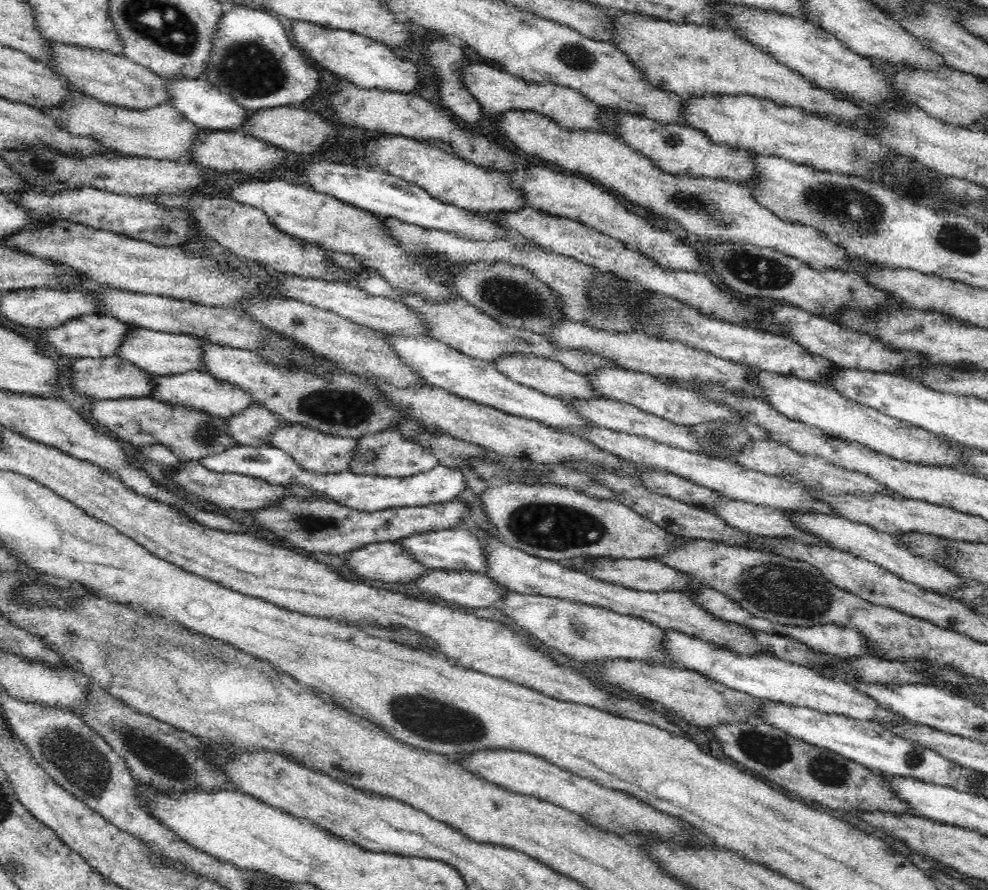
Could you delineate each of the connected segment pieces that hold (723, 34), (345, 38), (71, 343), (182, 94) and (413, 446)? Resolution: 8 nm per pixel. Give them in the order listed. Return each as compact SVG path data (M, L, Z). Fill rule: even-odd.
M611 11L610 25L610 45L626 54L651 84L670 94L687 99L706 95L750 95L770 99L781 106L800 107L808 113L826 114L842 120L858 120L864 114L868 116L864 107L857 108L854 103L834 98L831 92L822 90L788 65L778 62L773 54L742 41L735 32L698 24L675 24L670 20L626 11Z
M302 20L292 22L292 41L298 50L305 53L314 64L325 68L337 77L342 77L359 88L374 88L378 91L392 91L410 95L410 90L420 80L420 72L412 62L398 60L393 50L366 36L352 34L352 31L330 29Z
M84 314L68 320L61 324L61 326L52 329L43 329L41 337L47 340L48 344L52 346L54 352L66 358L74 357L92 357L100 358L113 355L114 349L118 343L123 339L125 330L132 327L128 324L122 324L119 320L110 316L101 316L100 314Z
M159 74L159 76L161 76L161 78L165 78L165 82L167 82L167 88L169 88L169 97L168 97L168 99L165 100L165 103L172 104L173 107L176 108L178 112L181 112L185 116L186 120L190 121L192 124L196 124L197 128L236 131L236 130L240 130L240 128L242 128L242 124L244 124L244 122L246 122L246 116L248 116L249 110L246 109L245 107L242 107L242 105L240 105L240 101L236 101L236 98L230 97L230 94L222 93L221 90L214 88L214 86L210 85L210 83L208 83L208 81L206 81L204 78L200 78L200 79L171 79L171 78L162 77L161 74Z
M382 430L379 433L368 434L357 439L357 446L366 453L366 458L354 460L354 464L349 466L349 470L359 475L380 475L385 477L408 477L418 473L428 472L437 465L436 456L429 452L417 441L406 439L399 434L394 434L390 430ZM376 453L378 458L371 458L371 454Z

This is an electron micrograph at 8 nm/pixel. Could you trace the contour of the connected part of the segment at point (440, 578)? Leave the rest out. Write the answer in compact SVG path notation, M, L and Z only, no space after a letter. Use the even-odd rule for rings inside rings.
M446 568L430 569L429 573L420 576L414 586L430 596L438 596L445 602L461 605L465 608L480 608L496 604L501 596L508 590L498 586L490 577L484 573L470 571L447 571Z

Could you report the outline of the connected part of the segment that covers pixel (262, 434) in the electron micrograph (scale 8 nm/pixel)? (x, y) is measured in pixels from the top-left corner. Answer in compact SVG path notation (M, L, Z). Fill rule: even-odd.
M254 404L238 415L225 418L228 421L228 431L236 445L249 444L254 446L267 445L267 436L280 422L278 415Z

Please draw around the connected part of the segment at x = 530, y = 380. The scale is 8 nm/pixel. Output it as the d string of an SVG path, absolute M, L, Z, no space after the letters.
M510 354L502 358L492 359L491 365L504 376L510 378L518 384L529 386L530 388L542 391L550 397L601 397L597 396L591 389L585 376L571 371L568 367L554 359L537 358L536 356L523 356L523 354Z

